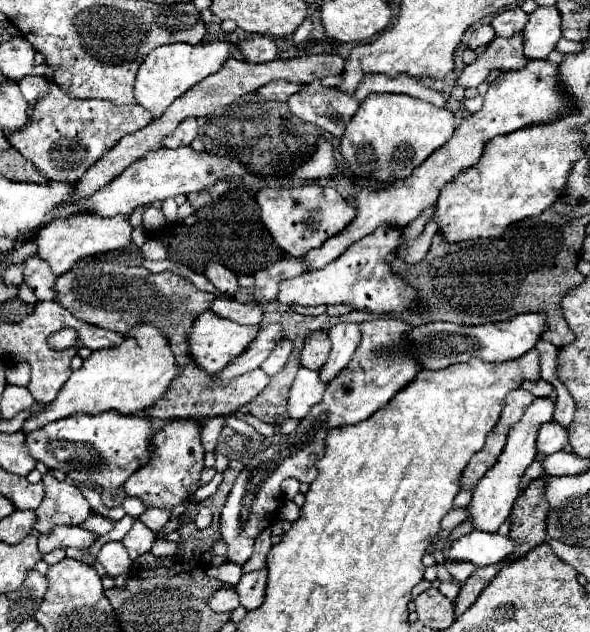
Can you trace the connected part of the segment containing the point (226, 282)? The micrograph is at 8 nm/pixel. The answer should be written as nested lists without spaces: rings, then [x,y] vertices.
[[[210,262],[206,266],[206,278],[216,286],[216,290],[228,298],[234,298],[234,294],[240,290],[236,274],[230,272],[228,268],[224,268],[222,264]]]

